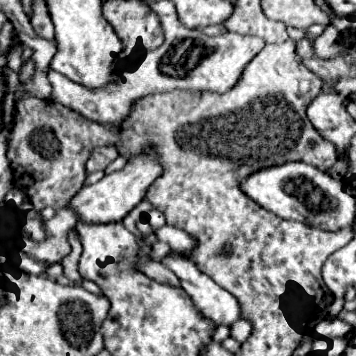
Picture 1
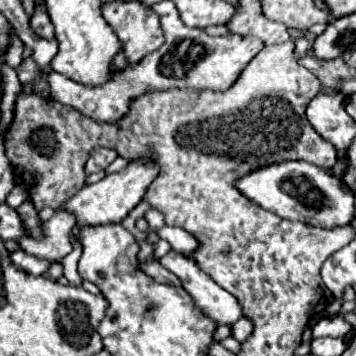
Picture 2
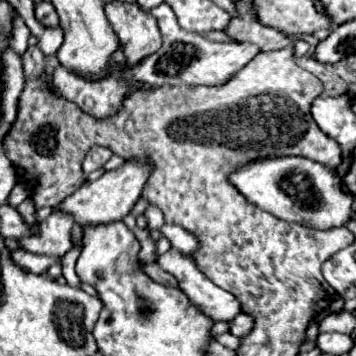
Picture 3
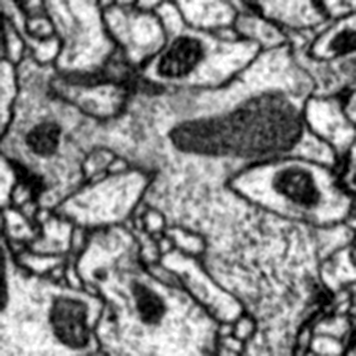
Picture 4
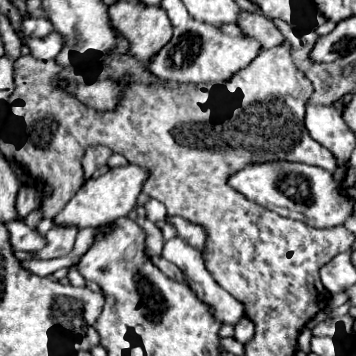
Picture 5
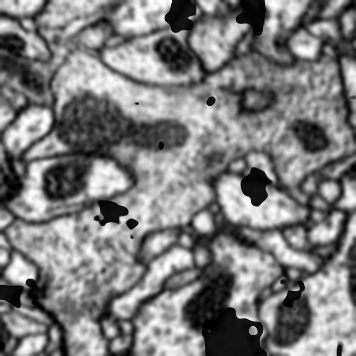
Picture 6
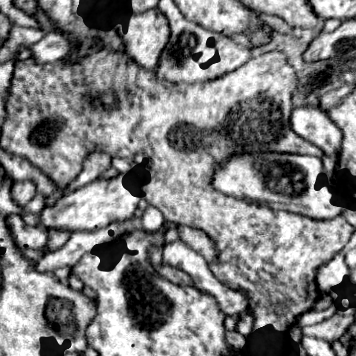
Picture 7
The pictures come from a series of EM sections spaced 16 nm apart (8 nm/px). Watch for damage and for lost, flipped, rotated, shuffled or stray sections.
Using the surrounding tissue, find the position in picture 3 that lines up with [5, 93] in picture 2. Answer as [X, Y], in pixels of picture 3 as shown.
[10, 87]

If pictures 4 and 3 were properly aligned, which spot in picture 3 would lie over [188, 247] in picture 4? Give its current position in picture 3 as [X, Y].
[186, 246]

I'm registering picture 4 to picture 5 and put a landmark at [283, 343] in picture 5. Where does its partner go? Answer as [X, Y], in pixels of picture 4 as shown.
[282, 341]

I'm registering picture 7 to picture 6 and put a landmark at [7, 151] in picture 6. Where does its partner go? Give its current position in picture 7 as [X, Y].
[338, 147]

